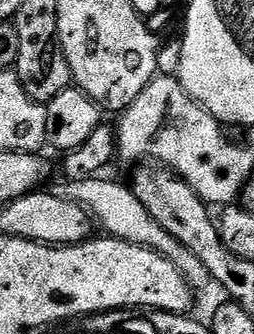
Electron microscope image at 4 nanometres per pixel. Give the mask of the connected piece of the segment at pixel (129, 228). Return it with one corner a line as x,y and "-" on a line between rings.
94,176
81,181
68,181
61,194
64,199
71,200
75,204
82,205
88,213
109,232
114,239
127,241
133,245
141,245
143,248
153,249
161,253
163,257
174,263
183,273
188,284
194,291
199,292
207,287
212,287
213,281
205,264
191,250
182,246
177,238
171,234
150,214
149,210
138,201
133,194
130,185
119,183
105,176

